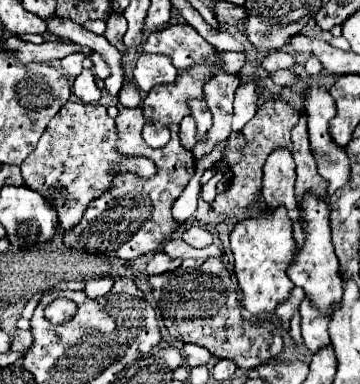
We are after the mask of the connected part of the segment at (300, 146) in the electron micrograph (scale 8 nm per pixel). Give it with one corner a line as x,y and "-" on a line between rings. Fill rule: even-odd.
300,114
298,124
292,128
292,154
294,154
294,162
296,162
296,172
298,172
298,178
296,178
298,202
308,192
322,198
326,186
322,186
324,178
318,174
314,156
310,152
310,142
308,142
308,134
306,134
306,114

